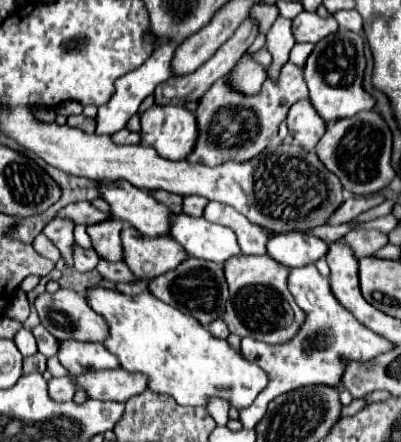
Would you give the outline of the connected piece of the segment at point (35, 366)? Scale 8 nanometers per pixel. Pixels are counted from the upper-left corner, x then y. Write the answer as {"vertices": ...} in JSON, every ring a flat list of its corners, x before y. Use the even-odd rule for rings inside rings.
{"vertices":[[35,353,31,357,25,357,23,359,23,375,29,375,29,373,43,373,45,371,45,357,41,353]]}

